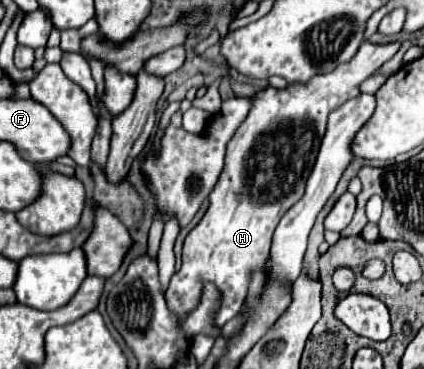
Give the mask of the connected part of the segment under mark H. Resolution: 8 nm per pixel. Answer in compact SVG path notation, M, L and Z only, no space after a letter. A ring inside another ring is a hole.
M365 41L355 59L337 67L331 75L317 75L311 83L287 85L285 89L267 87L251 97L249 115L227 145L225 167L209 193L209 207L197 227L185 237L183 265L179 273L171 277L165 293L167 307L177 319L183 321L199 305L207 281L215 283L223 293L215 323L223 327L229 319L237 317L247 293L249 273L267 259L279 219L303 197L329 113L359 95L359 85L375 75L399 47L399 43L373 45ZM307 119L311 121L309 129L317 137L307 137Z

